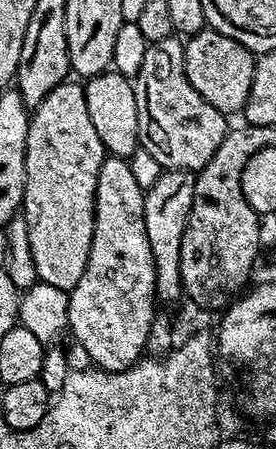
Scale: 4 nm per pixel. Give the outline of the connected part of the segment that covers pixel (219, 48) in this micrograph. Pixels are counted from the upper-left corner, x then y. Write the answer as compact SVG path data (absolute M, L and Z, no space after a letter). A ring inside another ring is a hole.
M212 30L196 32L184 41L185 69L191 86L215 110L226 114L240 113L244 109L251 82L253 81L254 53L247 51L239 42Z

